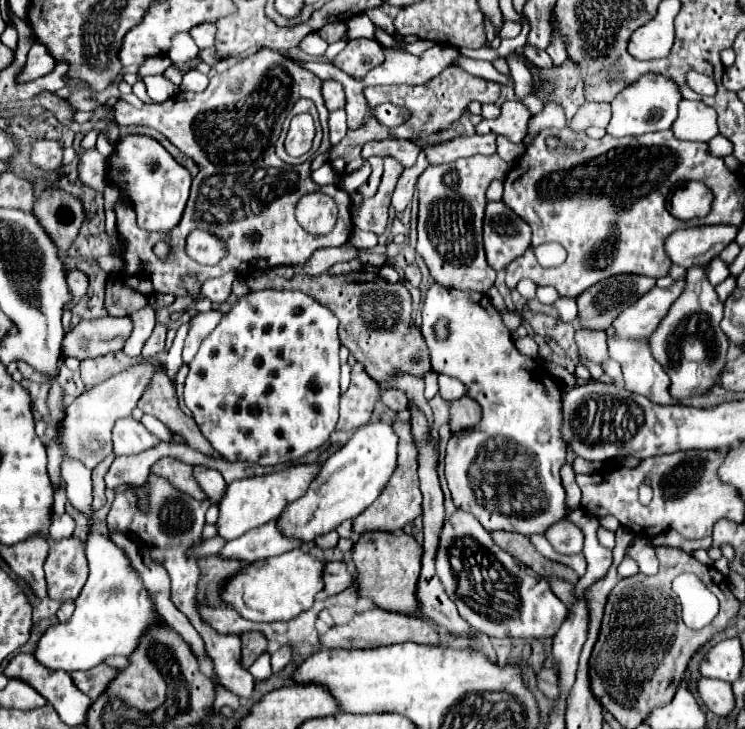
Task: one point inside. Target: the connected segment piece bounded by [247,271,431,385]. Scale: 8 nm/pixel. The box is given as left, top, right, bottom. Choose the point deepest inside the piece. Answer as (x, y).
(374, 315)

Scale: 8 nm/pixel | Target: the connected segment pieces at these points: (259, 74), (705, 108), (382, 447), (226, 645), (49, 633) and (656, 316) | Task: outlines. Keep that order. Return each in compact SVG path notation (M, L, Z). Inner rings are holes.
M259 49L255 55L249 55L247 59L239 61L235 67L231 67L227 73L215 73L213 79L209 81L207 89L201 93L179 93L173 95L171 99L163 101L163 103L145 103L143 107L133 107L131 103L117 99L115 103L115 121L117 125L133 125L133 123L141 123L141 125L151 125L157 131L161 131L173 145L177 145L181 151L185 151L185 155L189 155L197 165L199 165L199 173L193 179L193 187L191 187L191 195L183 213L183 219L179 221L179 225L175 225L169 233L149 233L143 231L141 227L137 227L135 221L135 213L131 207L123 207L121 203L113 205L113 211L117 215L117 233L123 239L123 281L129 283L129 287L145 297L149 297L151 293L171 293L175 297L183 297L189 295L189 291L183 285L183 275L187 273L195 273L199 283L205 283L207 279L215 279L225 275L227 271L237 271L243 273L243 267L251 265L251 271L263 271L263 269L273 269L279 265L287 265L287 267L301 267L305 265L305 261L311 259L313 251L317 249L325 249L325 247L337 247L349 241L351 235L351 197L337 185L325 185L319 187L311 181L311 165L303 163L303 165L287 165L283 163L277 155L275 155L275 141L281 133L281 125L285 121L285 117L289 115L289 111L293 109L295 101L299 97L309 97L313 99L317 111L319 111L319 121L321 127L327 133L327 107L323 103L321 97L321 79L307 71L299 61L289 59L285 55L281 55L279 51L271 51L271 49ZM313 191L323 191L325 195L333 197L337 207L339 207L339 217L337 225L333 229L333 233L329 235L309 235L307 231L303 231L295 219L295 205L299 201L299 197L303 197L305 193L313 193ZM201 229L201 231L209 231L213 235L217 235L225 247L227 247L227 255L219 261L219 265L199 265L197 261L193 261L187 251L185 251L185 239L191 231ZM257 231L259 233L259 243L251 245L247 241L247 235ZM157 241L165 241L169 245L173 245L173 253L169 255L169 259L161 261L153 255L151 247Z
M683 99L679 103L679 117L671 129L675 137L681 137L685 141L709 141L719 133L717 113L703 101Z
M375 421L359 427L343 449L331 455L303 497L289 503L277 519L277 529L287 539L313 543L317 537L337 529L343 521L363 513L387 485L397 461L397 437L391 425Z
M199 625L199 635L205 641L205 651L215 663L217 683L239 697L251 697L255 677L241 665L241 639L237 635L215 633L207 625Z
M91 535L87 539L89 579L75 599L75 613L67 623L51 625L35 647L35 659L53 671L85 671L99 665L109 655L129 655L141 633L151 625L155 609L139 575L129 567L129 557L109 537Z
M677 281L675 285L661 289L661 287L653 287L649 293L645 293L641 299L637 299L633 305L629 305L627 309L623 309L615 321L613 327L617 331L617 335L609 341L609 355L611 359L621 363L623 369L623 383L625 389L629 389L631 393L639 393L643 397L647 397L653 403L661 403L661 405L675 405L677 399L673 399L673 395L669 393L669 377L663 371L663 367L653 359L653 355L649 353L649 345L645 343L645 339L649 337L649 333L653 333L653 329L661 322L661 317L665 317L665 313L669 311L669 305L681 295L685 281ZM651 381L651 383L649 383ZM651 387L651 389L649 389ZM649 389L649 393L647 393Z

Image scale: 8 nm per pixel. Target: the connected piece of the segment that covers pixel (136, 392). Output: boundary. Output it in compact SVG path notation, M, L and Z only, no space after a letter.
M137 365L133 369L127 369L125 373L119 373L105 383L95 385L89 391L83 391L67 409L65 417L61 421L61 427L53 439L47 441L47 455L49 455L49 479L55 491L63 489L63 477L61 477L61 465L63 459L75 459L81 461L85 467L99 465L109 453L113 453L113 441L111 431L115 427L115 421L121 417L131 415L135 409L145 383L151 379L151 367L149 365Z

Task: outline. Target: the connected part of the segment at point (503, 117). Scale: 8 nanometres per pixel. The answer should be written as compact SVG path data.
M505 101L501 107L501 115L497 119L483 119L475 127L475 131L477 135L497 133L507 137L511 143L519 143L527 133L529 119L531 119L531 113L521 101Z

